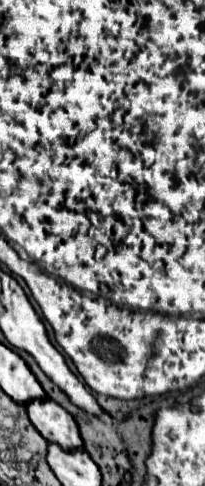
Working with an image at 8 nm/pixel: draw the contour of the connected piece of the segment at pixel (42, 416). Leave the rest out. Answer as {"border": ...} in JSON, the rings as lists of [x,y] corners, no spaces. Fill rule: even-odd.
{"border":[[[42,399],[42,401],[28,403],[26,409],[32,425],[50,443],[56,443],[66,451],[84,449],[84,441],[74,417],[68,411],[64,411],[58,403],[54,403],[52,399]]]}

